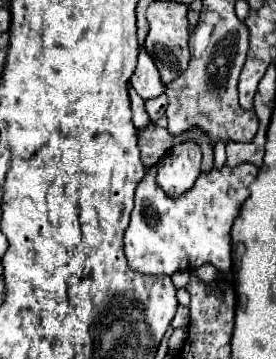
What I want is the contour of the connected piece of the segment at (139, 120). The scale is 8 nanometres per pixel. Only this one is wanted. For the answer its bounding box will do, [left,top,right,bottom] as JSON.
[130,87,150,131]

